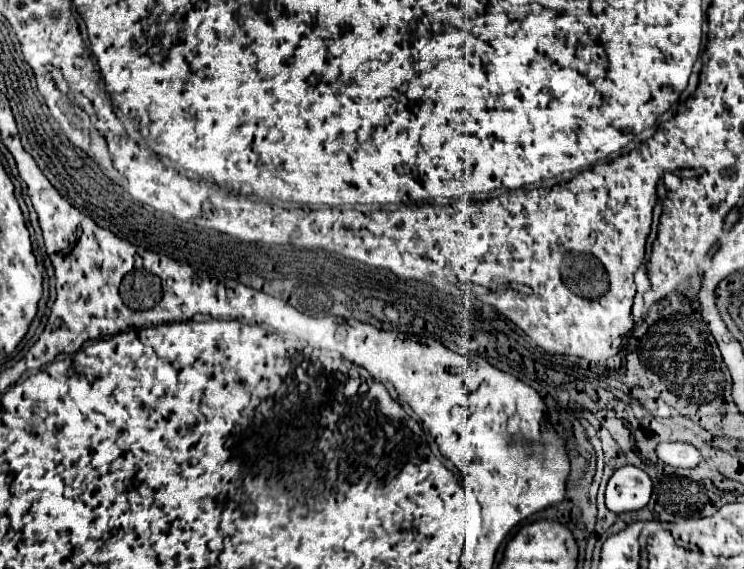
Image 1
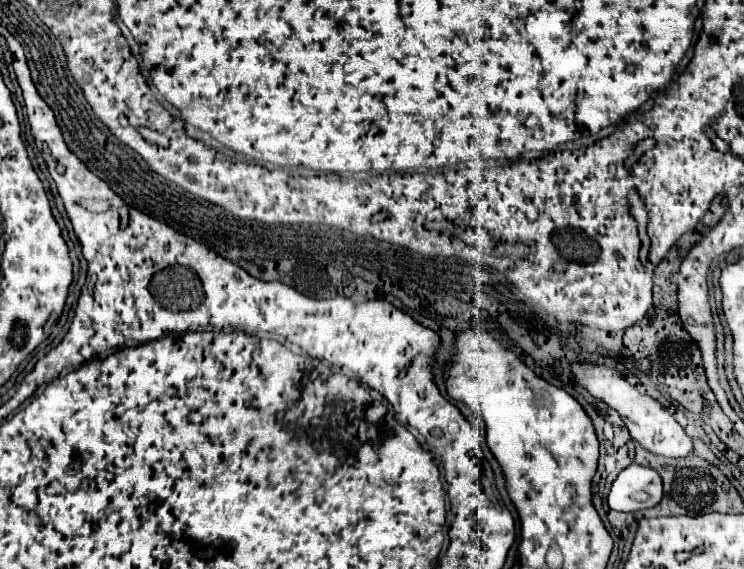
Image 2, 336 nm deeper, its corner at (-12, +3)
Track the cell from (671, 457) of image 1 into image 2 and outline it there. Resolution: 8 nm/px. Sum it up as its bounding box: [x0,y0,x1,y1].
[572,365,692,457]

